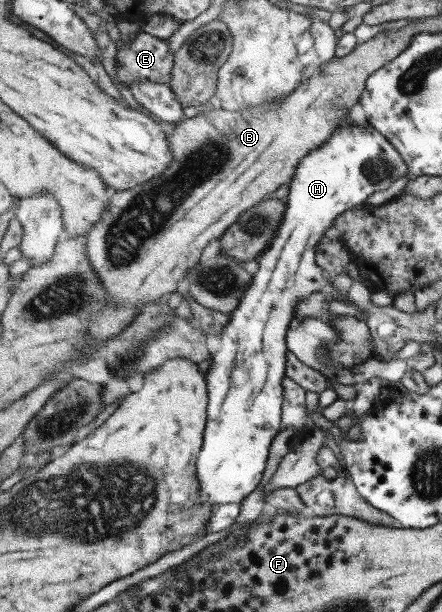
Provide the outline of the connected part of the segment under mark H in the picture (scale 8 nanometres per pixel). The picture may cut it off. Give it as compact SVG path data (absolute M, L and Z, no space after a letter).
M371 124L368 127L344 127L344 129L337 129L331 139L328 139L327 143L324 143L320 149L312 151L312 154L308 155L299 165L299 169L296 170L296 175L292 179L292 183L289 187L289 195L287 197L288 209L287 215L283 219L283 225L280 226L279 231L275 235L275 239L271 245L266 247L266 250L262 252L262 257L258 262L258 271L253 276L253 282L248 286L245 291L243 301L237 307L237 310L231 314L230 323L227 328L221 334L221 348L213 355L211 365L207 370L208 380L208 395L209 395L209 408L207 426L204 434L203 450L199 453L197 459L197 481L201 485L199 491L199 501L201 503L211 503L211 505L228 505L228 503L240 503L244 501L250 493L254 493L258 489L258 485L262 483L264 479L264 471L266 471L269 455L271 454L271 447L273 446L276 436L280 433L281 423L283 421L283 403L286 397L285 389L283 386L283 379L286 377L286 353L288 353L287 346L287 333L292 329L294 325L293 317L297 315L297 305L301 299L312 295L314 292L324 292L328 295L329 299L336 299L336 301L342 301L344 304L353 305L353 301L349 301L340 295L338 291L332 288L331 279L325 275L323 269L319 266L318 254L320 244L326 239L326 233L334 221L340 217L344 212L352 210L357 206L366 204L368 200L378 194L378 192L385 192L390 190L398 180L402 180L404 175L409 175L409 165L402 159L402 155L396 151L396 147L388 141L388 138L384 137L380 131L376 131Z

